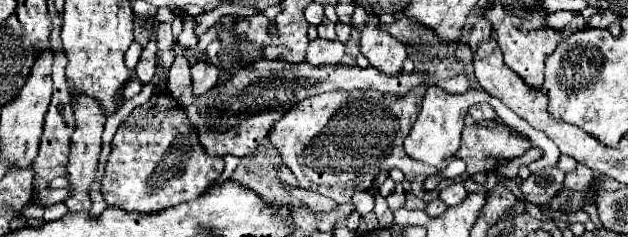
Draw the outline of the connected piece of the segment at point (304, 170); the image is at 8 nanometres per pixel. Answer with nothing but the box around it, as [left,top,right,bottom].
[270,88,438,204]

